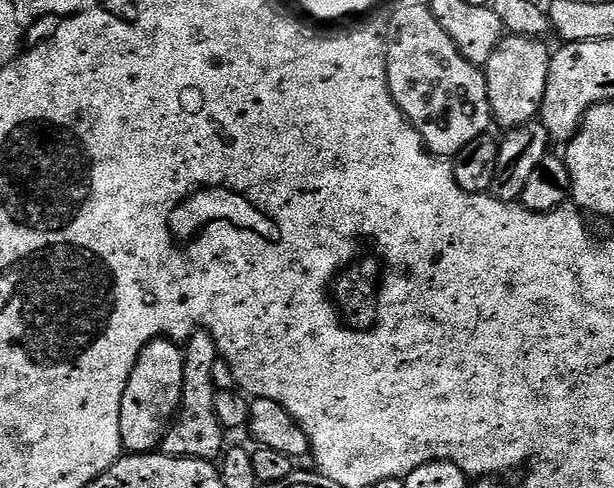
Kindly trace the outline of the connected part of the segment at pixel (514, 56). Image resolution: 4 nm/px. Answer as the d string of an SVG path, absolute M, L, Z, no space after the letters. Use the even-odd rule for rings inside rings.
M508 34L497 45L493 57L485 68L487 92L491 106L491 118L503 129L520 127L532 122L541 109L545 97L545 81L549 77L552 52L547 51L543 39L531 39L528 35Z

